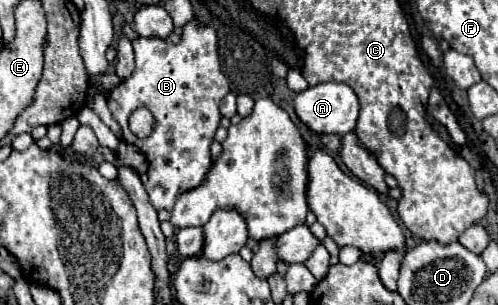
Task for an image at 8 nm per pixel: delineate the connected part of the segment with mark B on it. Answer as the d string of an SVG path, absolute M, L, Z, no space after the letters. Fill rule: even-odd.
M190 20L182 28L180 44L168 44L162 38L134 38L136 68L132 76L120 82L108 94L108 106L120 124L122 140L134 144L148 158L146 192L150 204L160 210L172 210L176 198L206 180L212 168L210 144L220 126L220 100L230 92L230 82L222 74L218 58L218 38L212 26ZM136 108L148 108L154 116L152 134L138 138L128 128L128 118Z

